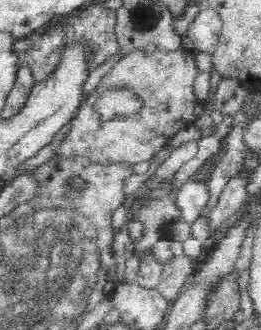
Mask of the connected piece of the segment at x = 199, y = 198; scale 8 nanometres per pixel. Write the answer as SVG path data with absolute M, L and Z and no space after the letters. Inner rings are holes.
M187 181L172 195L173 206L177 208L177 219L190 225L200 217L209 197L206 185Z

